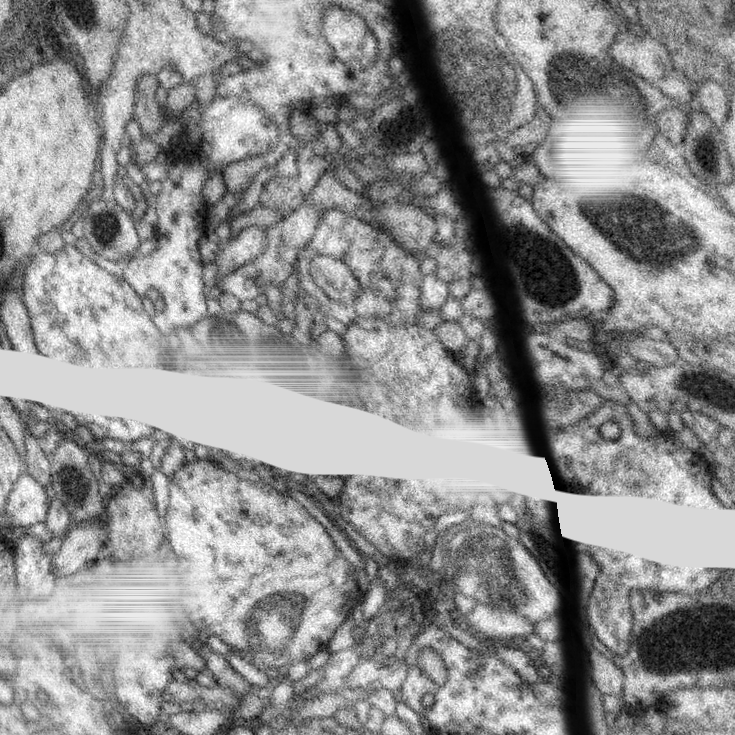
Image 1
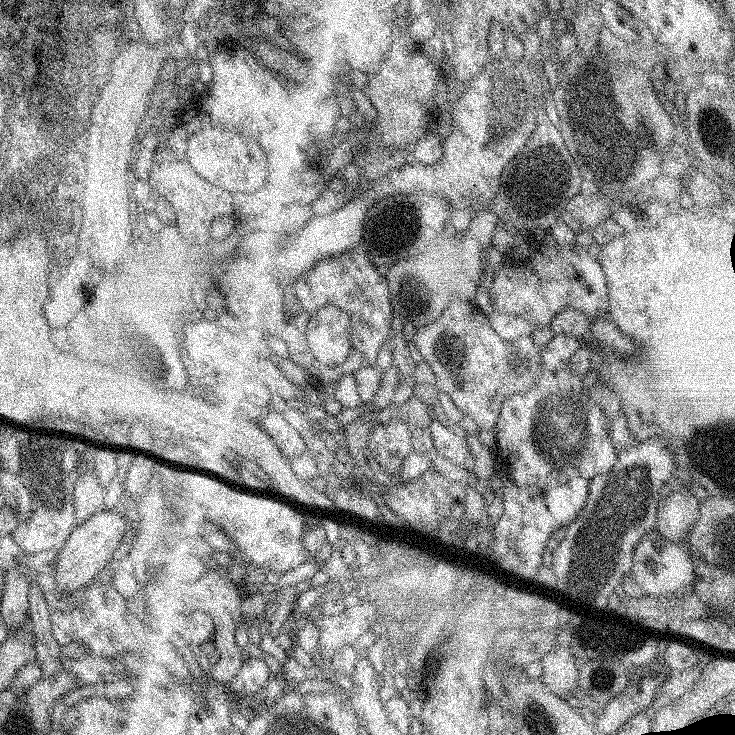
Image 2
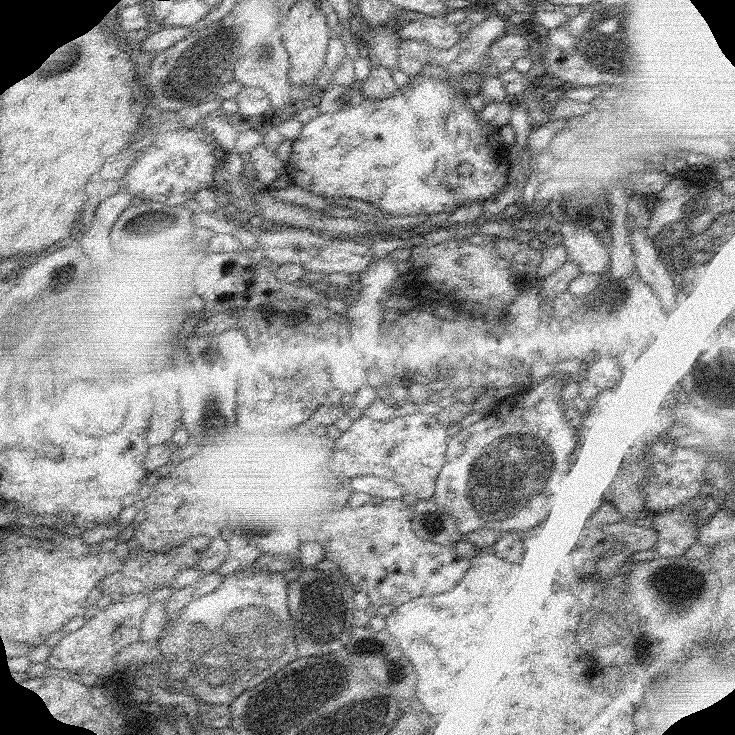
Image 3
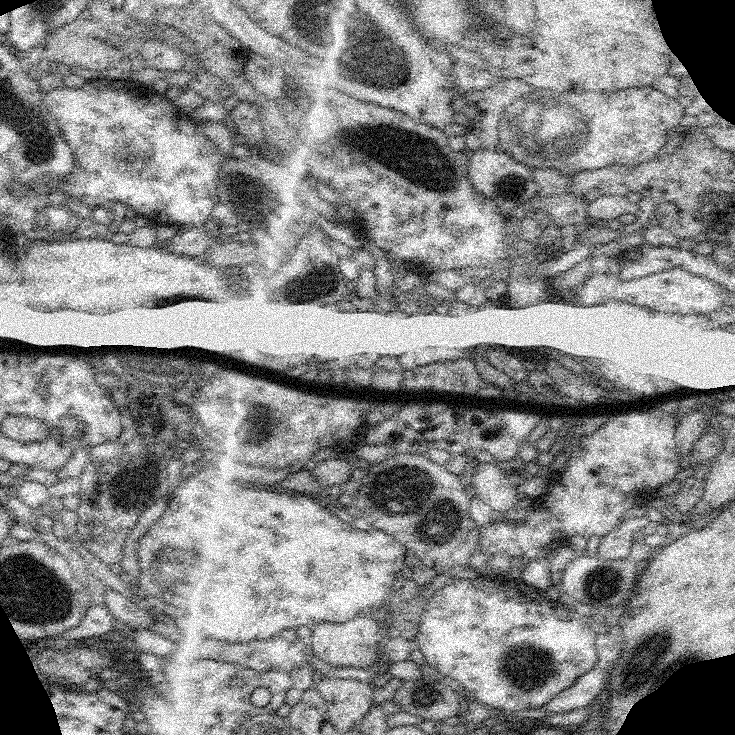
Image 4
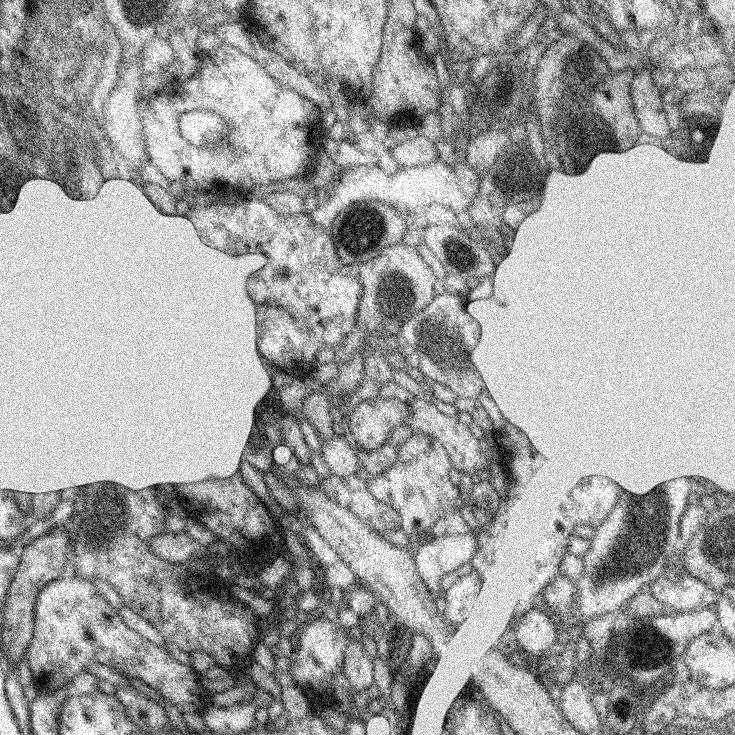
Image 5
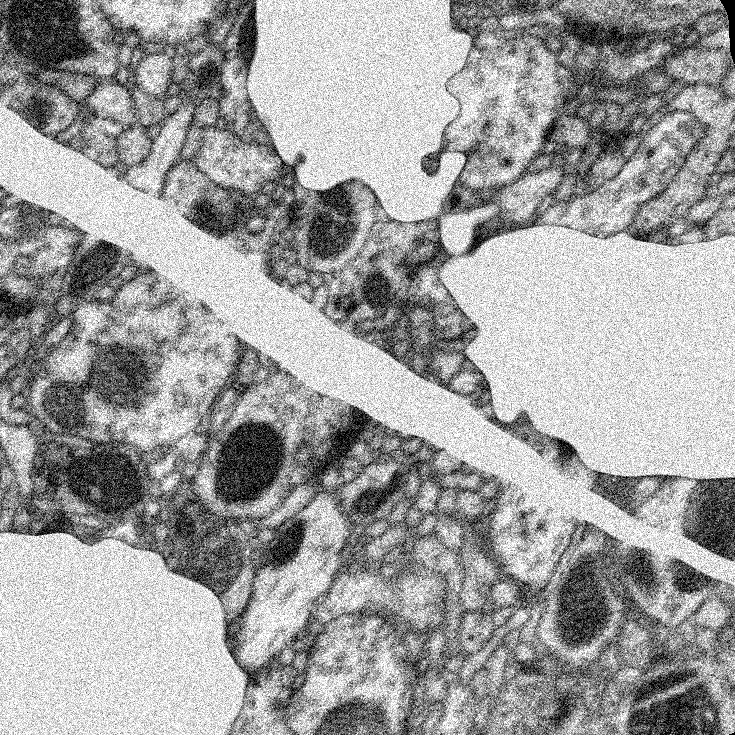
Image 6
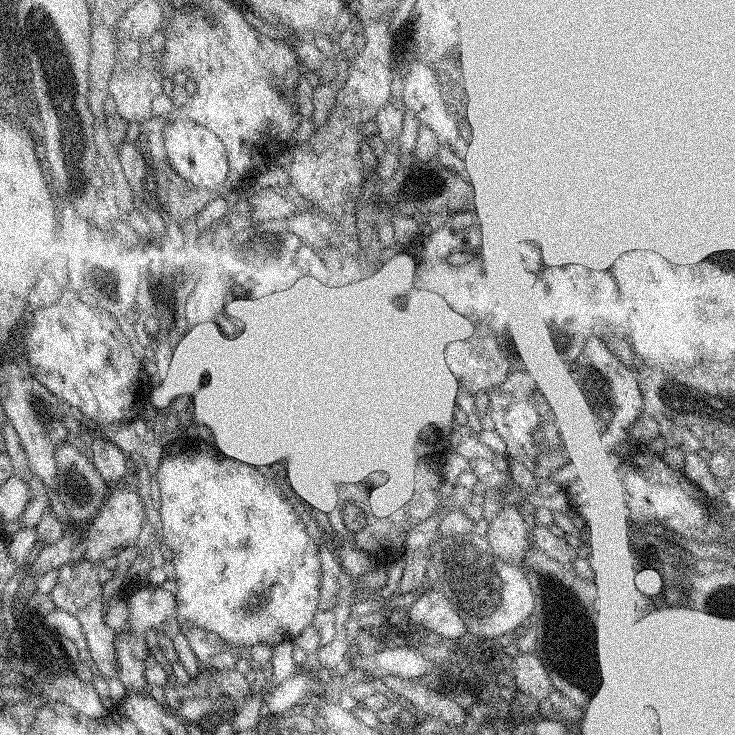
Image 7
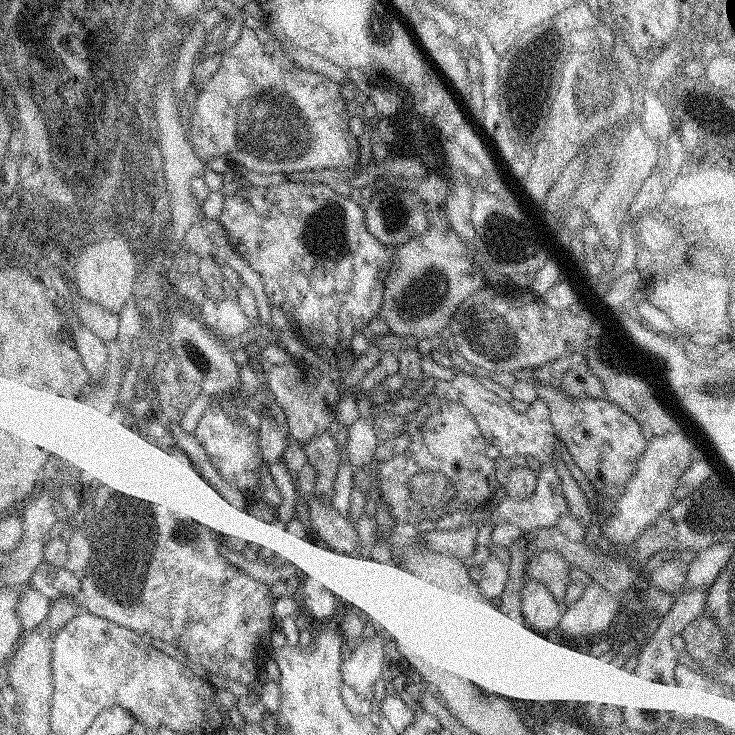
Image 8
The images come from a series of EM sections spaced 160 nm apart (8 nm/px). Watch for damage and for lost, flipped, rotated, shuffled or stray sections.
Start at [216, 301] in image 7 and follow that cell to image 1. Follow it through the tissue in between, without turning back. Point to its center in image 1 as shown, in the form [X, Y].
[248, 246]

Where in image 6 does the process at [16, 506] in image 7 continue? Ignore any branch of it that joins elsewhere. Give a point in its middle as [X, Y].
[153, 76]

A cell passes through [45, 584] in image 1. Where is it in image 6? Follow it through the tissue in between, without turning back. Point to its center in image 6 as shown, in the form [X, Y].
[111, 99]

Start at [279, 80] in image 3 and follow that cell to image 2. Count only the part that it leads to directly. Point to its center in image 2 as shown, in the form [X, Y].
[87, 496]

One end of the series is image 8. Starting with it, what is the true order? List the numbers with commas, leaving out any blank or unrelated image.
8, 5, 2, 3, 7, 1, 4, 6

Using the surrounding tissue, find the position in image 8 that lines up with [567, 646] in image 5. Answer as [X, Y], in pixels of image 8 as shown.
[566, 609]

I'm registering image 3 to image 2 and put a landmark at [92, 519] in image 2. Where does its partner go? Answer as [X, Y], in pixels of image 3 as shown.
[286, 42]

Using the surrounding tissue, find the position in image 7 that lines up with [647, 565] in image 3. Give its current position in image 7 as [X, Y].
[718, 451]

